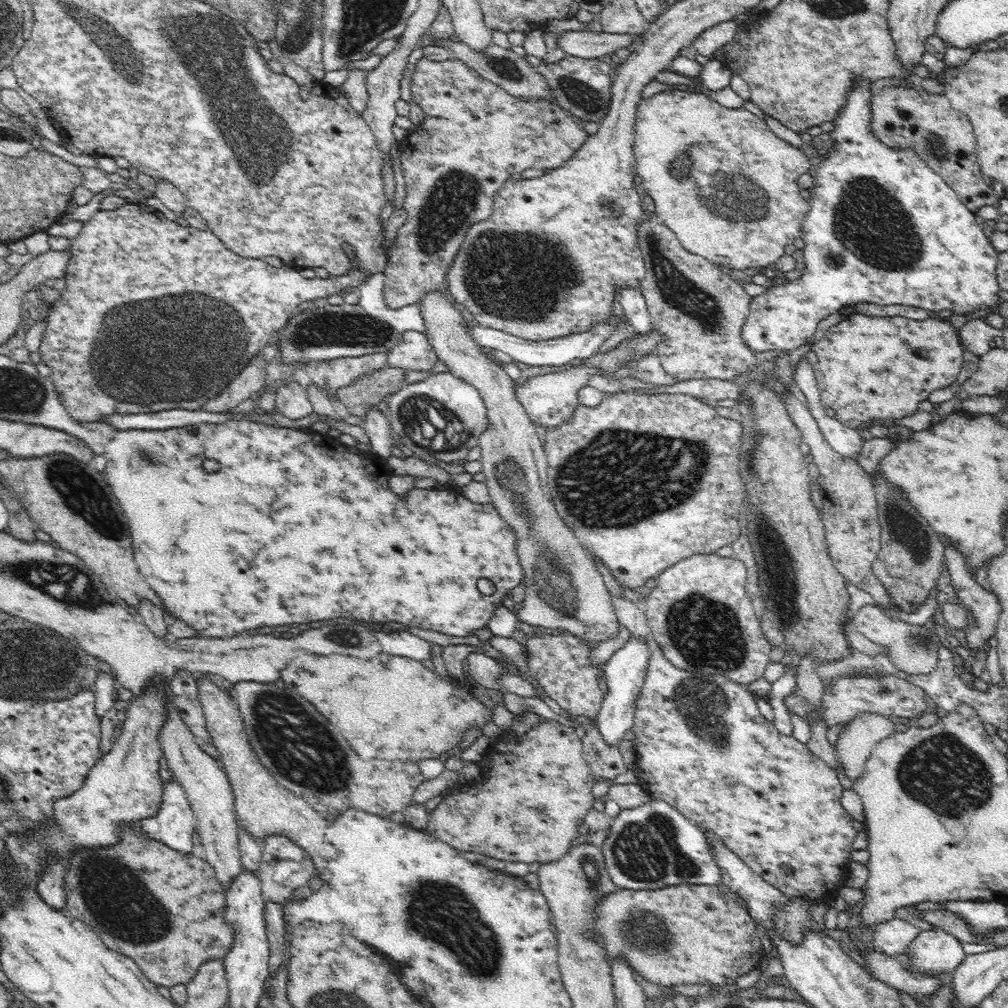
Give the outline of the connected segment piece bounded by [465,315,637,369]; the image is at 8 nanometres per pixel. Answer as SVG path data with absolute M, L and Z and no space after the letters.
M612 315L611 318L602 324L598 324L594 329L590 329L588 332L581 335L573 334L554 340L546 340L540 342L534 342L532 340L525 340L508 333L494 330L492 328L484 328L478 324L473 323L471 320L465 325L466 333L472 337L472 339L481 347L494 350L500 350L507 356L510 356L514 362L522 362L527 366L560 366L563 369L567 369L574 360L590 360L594 356L602 354L601 347L605 344L607 339L610 339L618 329L618 323L621 322L626 325L626 328L637 335L635 328L632 327L632 323L626 318L622 320Z

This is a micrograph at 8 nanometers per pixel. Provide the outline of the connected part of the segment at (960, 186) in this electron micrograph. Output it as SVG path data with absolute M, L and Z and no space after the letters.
M877 79L875 82L873 131L883 143L894 150L915 148L926 164L958 193L960 200L972 212L977 213L984 206L998 208L1002 194L1000 188L986 177L978 166L976 152L972 148L975 144L975 132L968 115L956 110L952 103L940 94L903 84L890 85L885 79Z

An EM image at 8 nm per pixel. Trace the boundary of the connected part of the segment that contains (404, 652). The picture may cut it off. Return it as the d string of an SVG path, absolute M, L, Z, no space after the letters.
M397 627L396 631L376 631L374 636L378 642L381 642L383 648L393 656L414 659L428 666L433 664L435 659L433 656L434 644L412 635L408 629Z

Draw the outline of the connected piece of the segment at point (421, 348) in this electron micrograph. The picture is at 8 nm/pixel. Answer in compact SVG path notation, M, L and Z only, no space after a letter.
M408 331L403 334L402 344L398 344L392 352L390 352L390 362L389 366L394 368L401 368L405 371L411 369L416 370L419 369L422 372L431 372L430 375L434 373L440 373L440 371L436 372L436 365L440 364L442 361L438 359L438 353L434 351L434 347L430 345L430 341L428 341L427 336L414 333L412 331Z

